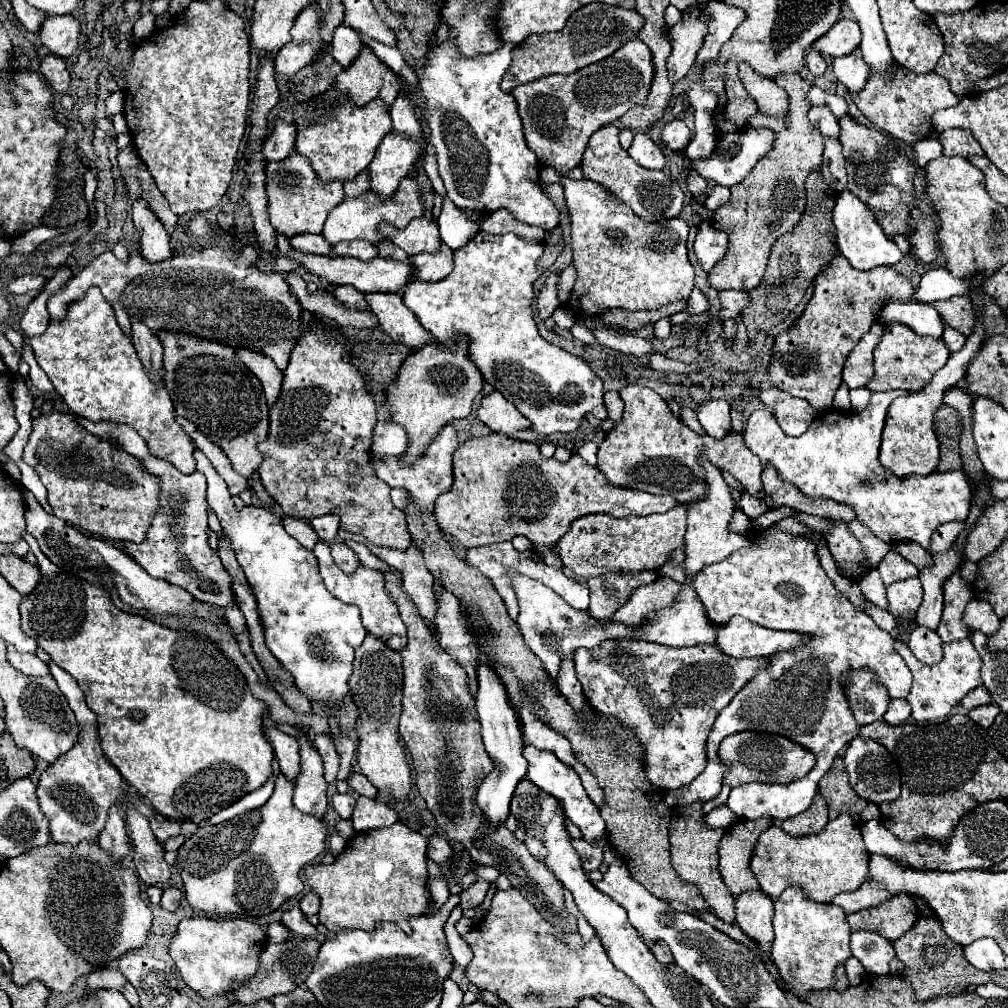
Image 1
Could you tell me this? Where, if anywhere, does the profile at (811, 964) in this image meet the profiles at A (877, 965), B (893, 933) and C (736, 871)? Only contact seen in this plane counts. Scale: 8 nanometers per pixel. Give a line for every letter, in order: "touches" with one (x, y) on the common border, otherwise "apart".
A: touches (849, 943)
B: touches (848, 923)
C: apart

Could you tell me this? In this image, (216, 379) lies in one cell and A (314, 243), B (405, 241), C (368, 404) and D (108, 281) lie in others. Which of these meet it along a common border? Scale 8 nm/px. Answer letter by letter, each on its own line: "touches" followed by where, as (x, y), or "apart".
A: apart
B: apart
C: touches (268, 424)
D: touches (225, 345)

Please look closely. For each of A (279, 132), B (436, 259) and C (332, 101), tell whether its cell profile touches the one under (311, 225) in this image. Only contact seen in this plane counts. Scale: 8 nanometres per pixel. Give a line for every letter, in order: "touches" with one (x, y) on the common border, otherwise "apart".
A: touches (281, 159)
B: apart
C: touches (316, 171)

